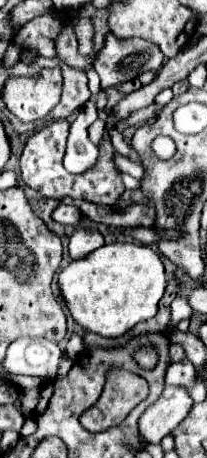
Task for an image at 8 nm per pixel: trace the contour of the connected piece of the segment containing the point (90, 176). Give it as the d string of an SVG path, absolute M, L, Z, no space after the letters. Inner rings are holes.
M54 121L52 125L42 127L34 135L30 135L30 139L24 145L22 157L20 157L20 169L22 169L20 175L22 175L24 183L28 187L36 189L38 193L42 193L44 197L54 197L54 199L72 197L72 199L84 199L84 201L90 201L90 203L98 203L98 205L114 205L124 191L124 183L116 175L116 167L112 163L114 147L110 145L110 141L102 141L100 157L98 157L96 167L86 171L86 173L72 175L62 167L68 129L70 129L68 121Z

